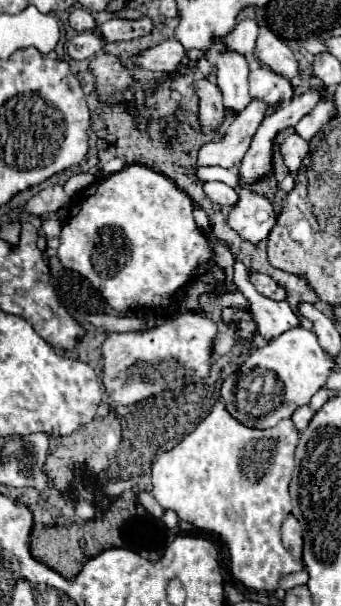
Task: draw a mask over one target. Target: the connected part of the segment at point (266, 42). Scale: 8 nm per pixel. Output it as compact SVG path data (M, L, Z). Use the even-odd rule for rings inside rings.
M264 23L260 25L260 35L256 41L256 55L272 71L288 79L294 89L298 89L304 83L300 67L298 67L298 59L294 57L290 47L286 47Z

